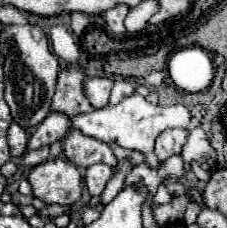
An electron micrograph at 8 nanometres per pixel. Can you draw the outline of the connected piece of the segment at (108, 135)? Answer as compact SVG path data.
M138 93L126 97L118 105L106 105L104 109L96 109L92 113L84 113L84 115L72 117L72 127L74 129L80 129L84 135L90 135L90 137L94 137L98 141L104 141L108 145L112 145L112 143L120 145L120 137L122 137L122 147L130 149L130 151L144 153L146 163L152 169L156 169L160 165L160 161L156 161L156 153L154 153L154 141L156 141L156 137L164 129L186 127L188 123L190 123L190 111L186 107L182 107L182 105L170 105L170 107L152 105L152 103L148 103Z

